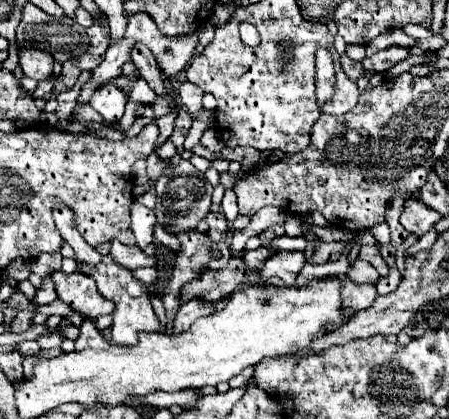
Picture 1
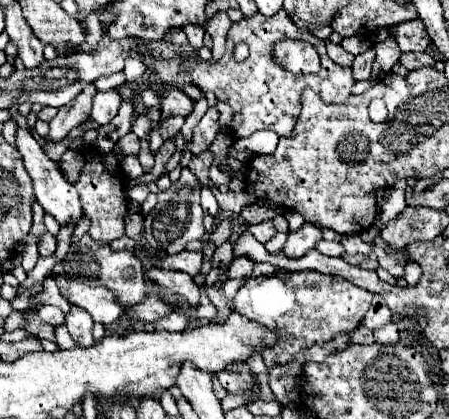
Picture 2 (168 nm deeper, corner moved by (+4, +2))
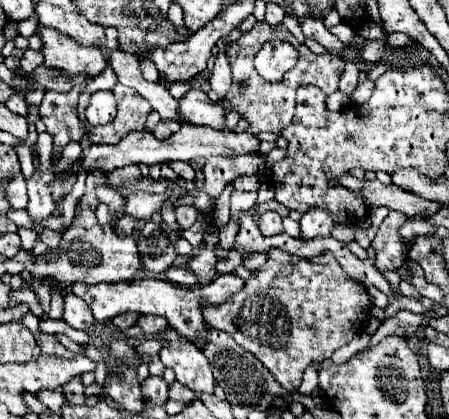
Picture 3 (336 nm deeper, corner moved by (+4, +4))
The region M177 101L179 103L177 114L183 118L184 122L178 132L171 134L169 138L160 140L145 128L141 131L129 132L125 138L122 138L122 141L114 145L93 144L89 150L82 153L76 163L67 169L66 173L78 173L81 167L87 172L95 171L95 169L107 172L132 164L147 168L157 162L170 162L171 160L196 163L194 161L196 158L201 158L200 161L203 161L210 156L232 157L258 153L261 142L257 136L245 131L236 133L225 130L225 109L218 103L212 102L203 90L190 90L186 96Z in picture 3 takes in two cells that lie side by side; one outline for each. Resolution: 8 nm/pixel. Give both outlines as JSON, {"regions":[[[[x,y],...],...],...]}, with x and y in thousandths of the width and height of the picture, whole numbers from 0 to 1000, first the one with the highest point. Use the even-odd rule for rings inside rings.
{"regions":[[[[423,215],[414,229],[394,239],[399,279],[412,294],[461,298],[481,310],[501,301],[501,260],[472,239],[452,215]]],[[[405,294],[396,315],[381,320],[376,329],[352,332],[336,320],[325,305],[314,313],[287,315],[272,329],[272,337],[243,344],[207,344],[203,353],[187,360],[176,375],[176,382],[154,399],[147,413],[174,413],[176,403],[185,399],[189,408],[212,408],[223,403],[227,408],[252,408],[267,399],[287,394],[310,394],[316,399],[332,399],[350,387],[379,387],[381,382],[408,382],[421,389],[437,389],[437,377],[448,377],[445,384],[463,379],[468,372],[499,372],[517,375],[519,370],[539,368],[572,368],[579,337],[570,322],[510,310],[481,310],[461,298]]]]}

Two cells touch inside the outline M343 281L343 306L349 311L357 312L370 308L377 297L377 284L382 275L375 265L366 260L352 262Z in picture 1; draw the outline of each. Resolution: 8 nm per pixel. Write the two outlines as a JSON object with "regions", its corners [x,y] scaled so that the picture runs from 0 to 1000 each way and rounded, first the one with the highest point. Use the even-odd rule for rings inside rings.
{"regions":[[[[795,618],[784,625],[766,659],[768,668],[795,680],[840,683],[851,656],[842,649],[835,632],[815,621]]],[[[766,666],[762,687],[764,730],[795,745],[824,735],[840,709],[840,687],[829,680],[795,680]]]]}

